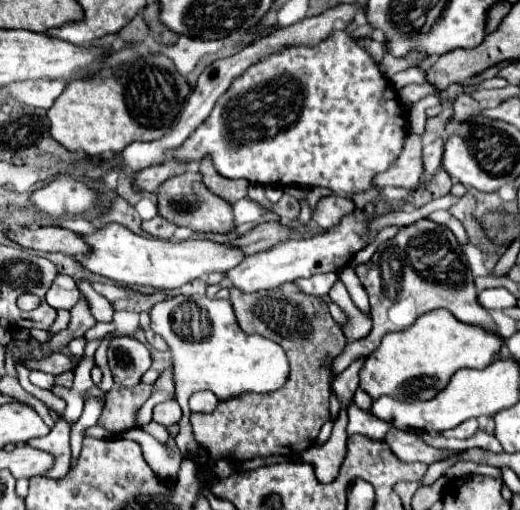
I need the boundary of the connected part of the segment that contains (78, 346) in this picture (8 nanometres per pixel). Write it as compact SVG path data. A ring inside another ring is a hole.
M74 338L70 344L68 344L68 350L71 353L71 361L73 364L73 368L77 364L77 360L81 358L84 354L84 344L86 344L86 340L84 338Z

